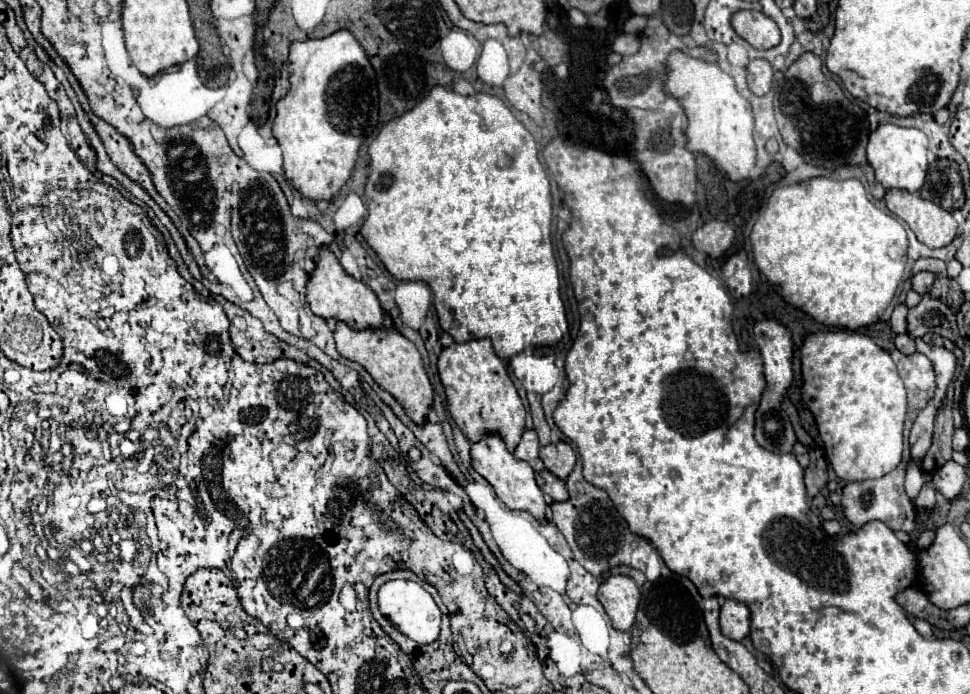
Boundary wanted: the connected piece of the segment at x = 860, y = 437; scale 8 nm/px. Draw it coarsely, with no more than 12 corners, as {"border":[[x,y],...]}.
{"border":[[806,336],[802,400],[838,478],[902,458],[906,388],[870,336]]}

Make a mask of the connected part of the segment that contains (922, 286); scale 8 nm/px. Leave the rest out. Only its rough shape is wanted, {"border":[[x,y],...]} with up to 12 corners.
{"border":[[932,272],[912,276],[912,290],[926,294],[934,282]]}

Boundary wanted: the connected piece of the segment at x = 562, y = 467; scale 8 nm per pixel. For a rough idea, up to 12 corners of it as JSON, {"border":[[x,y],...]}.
{"border":[[562,440],[540,450],[544,466],[562,480],[574,470],[576,454]]}

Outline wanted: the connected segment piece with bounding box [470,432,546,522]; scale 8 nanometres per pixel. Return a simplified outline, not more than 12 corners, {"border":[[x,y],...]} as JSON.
{"border":[[498,432],[474,442],[472,468],[510,510],[546,520],[528,462]]}

